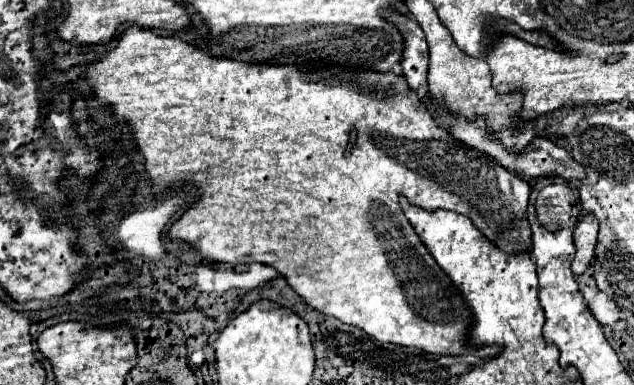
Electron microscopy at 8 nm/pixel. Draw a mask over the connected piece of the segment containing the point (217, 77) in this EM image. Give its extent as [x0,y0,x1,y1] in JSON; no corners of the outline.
[84,26,530,358]

